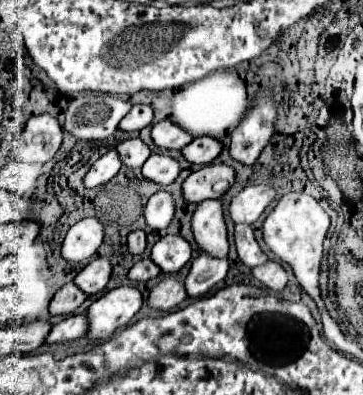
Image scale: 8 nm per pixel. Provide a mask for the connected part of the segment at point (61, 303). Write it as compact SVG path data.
M66 283L60 291L56 291L48 311L50 315L66 317L66 315L72 315L84 301L86 301L86 295L74 283Z

